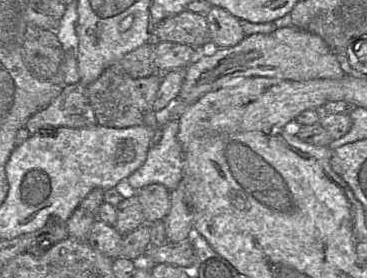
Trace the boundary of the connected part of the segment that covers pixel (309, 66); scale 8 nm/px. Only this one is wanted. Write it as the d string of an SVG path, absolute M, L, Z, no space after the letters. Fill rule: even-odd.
M292 26L280 28L270 34L253 34L246 36L232 48L221 48L213 55L203 56L187 66L180 93L170 105L171 120L179 119L205 94L240 82L237 79L267 77L301 82L314 79L336 80L344 75L337 57L316 34Z

